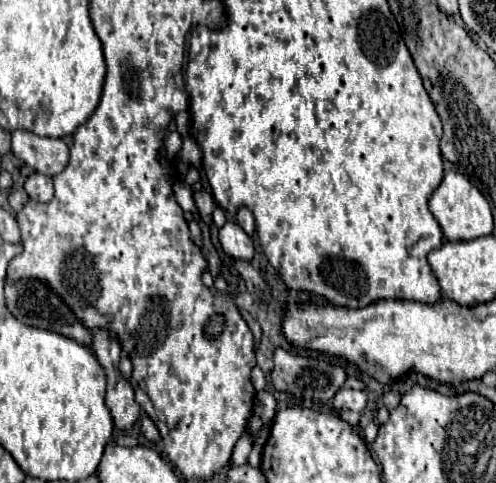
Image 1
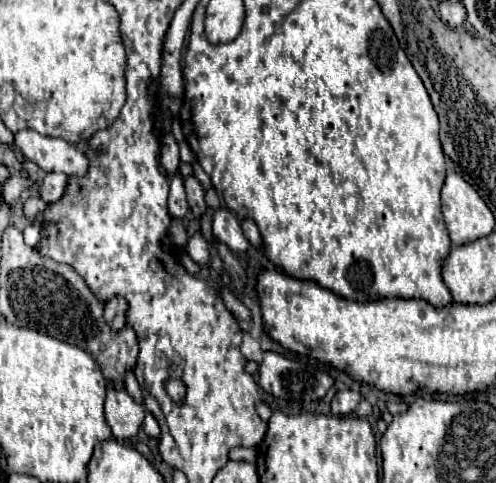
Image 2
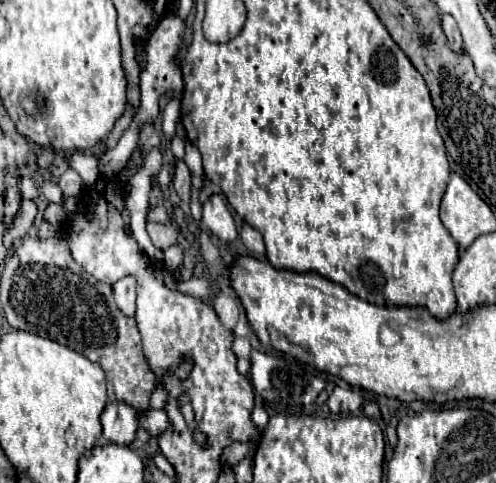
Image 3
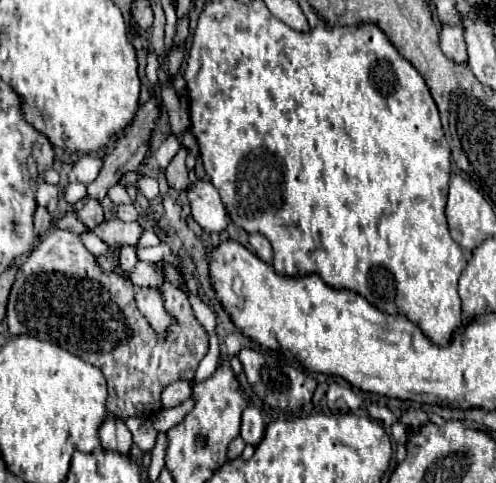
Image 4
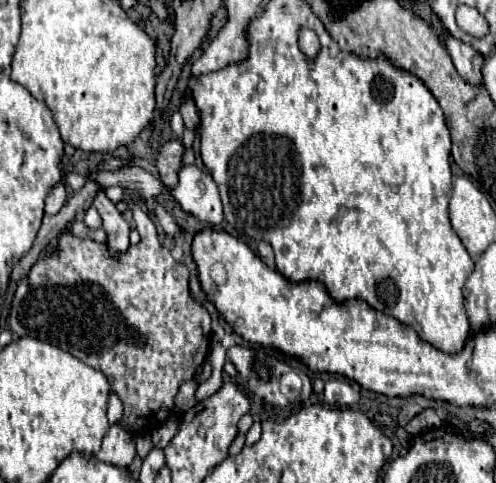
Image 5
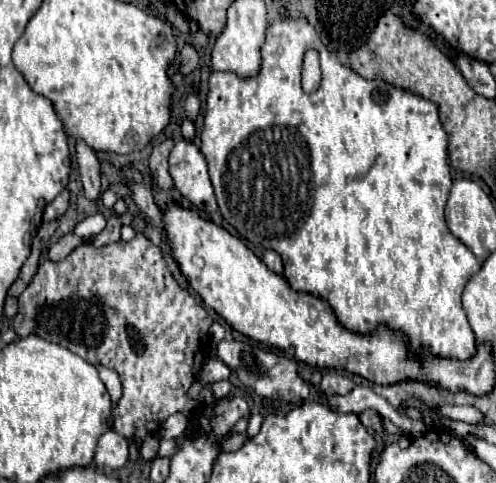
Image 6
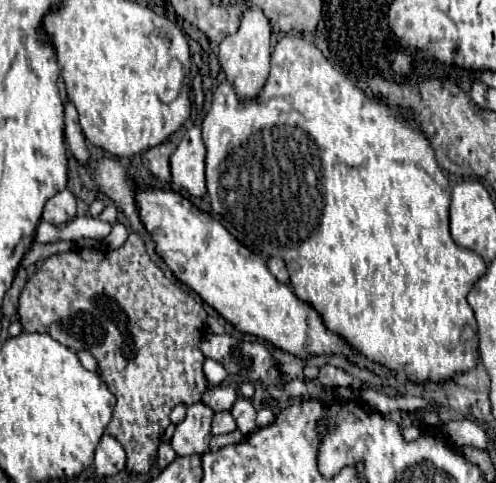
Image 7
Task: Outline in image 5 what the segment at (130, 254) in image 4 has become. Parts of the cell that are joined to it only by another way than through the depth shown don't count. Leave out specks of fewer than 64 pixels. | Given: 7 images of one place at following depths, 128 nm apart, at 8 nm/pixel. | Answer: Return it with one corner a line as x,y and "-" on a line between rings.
98,190
96,196
94,196
94,206
96,210
100,212
102,220
104,220
104,230
108,234
108,246
112,250
118,250
118,252
124,252
124,248
130,246
128,242
128,234
130,234
130,226
128,222
124,220
124,216
118,212
116,204
112,204
104,190

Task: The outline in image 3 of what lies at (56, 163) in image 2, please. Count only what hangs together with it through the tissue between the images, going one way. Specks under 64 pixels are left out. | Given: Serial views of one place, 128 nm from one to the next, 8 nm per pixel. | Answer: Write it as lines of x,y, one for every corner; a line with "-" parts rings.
74,152
70,156
70,168
74,168
86,184
94,184
98,180
98,166
96,166
96,156

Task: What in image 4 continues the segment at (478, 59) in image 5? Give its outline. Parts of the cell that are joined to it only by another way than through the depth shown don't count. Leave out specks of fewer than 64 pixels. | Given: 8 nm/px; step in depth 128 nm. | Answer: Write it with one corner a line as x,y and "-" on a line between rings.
442,26
440,48
456,64
464,64
468,60
464,34
462,34
462,30
458,26

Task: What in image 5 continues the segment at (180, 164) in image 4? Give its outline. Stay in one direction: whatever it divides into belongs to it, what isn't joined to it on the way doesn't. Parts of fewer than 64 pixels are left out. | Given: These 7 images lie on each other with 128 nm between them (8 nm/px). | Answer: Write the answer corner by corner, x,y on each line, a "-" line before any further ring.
168,140
162,144
158,158
156,158
160,182
170,190
176,186
176,180
178,180
178,170
182,164
182,152
184,152
184,146
180,140

